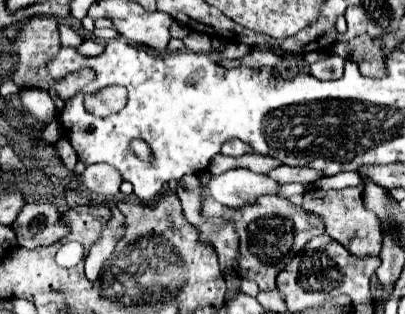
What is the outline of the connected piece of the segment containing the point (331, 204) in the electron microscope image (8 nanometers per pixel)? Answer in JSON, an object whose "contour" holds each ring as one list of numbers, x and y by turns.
{"contour":[[358,184,356,188,344,188,344,190,318,190,318,188,310,188,304,194,304,210,320,214,326,222,326,234,330,234,334,240,338,240,340,244,344,244,354,256,366,256,366,254,380,254,380,246,382,246,382,226,380,220,376,218,376,214,372,214,372,210,368,210,364,206,362,200,362,192,364,186]]}

